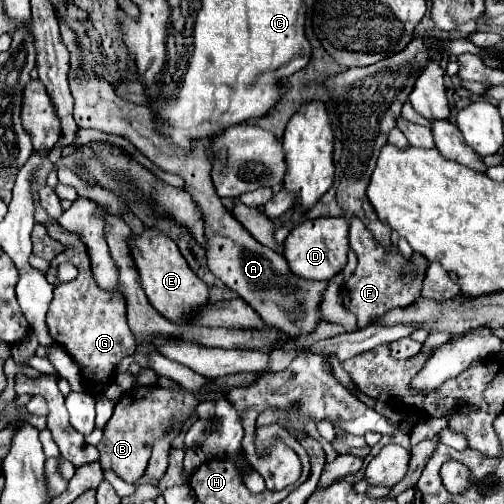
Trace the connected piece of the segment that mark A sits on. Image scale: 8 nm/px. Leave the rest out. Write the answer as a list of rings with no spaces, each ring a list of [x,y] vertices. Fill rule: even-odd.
[[[59,20],[59,28],[61,28],[61,40],[63,44],[67,46],[69,54],[71,54],[71,60],[69,60],[69,86],[71,86],[71,94],[75,98],[75,122],[79,128],[93,128],[93,130],[101,130],[101,132],[107,132],[107,134],[119,134],[119,136],[127,136],[151,162],[155,162],[159,168],[167,170],[167,172],[173,172],[177,176],[181,176],[185,182],[187,182],[187,190],[189,194],[193,194],[193,200],[201,206],[203,214],[205,214],[205,232],[207,232],[207,264],[209,264],[209,270],[223,282],[227,284],[231,290],[235,290],[249,306],[253,306],[253,310],[257,310],[257,314],[261,314],[263,322],[267,326],[273,326],[273,328],[281,328],[285,334],[291,334],[293,338],[299,338],[299,336],[307,336],[307,334],[313,334],[317,324],[321,322],[321,314],[319,314],[319,304],[321,304],[321,298],[323,298],[323,292],[327,288],[329,282],[317,282],[317,280],[305,280],[305,278],[299,278],[291,272],[287,260],[283,254],[279,252],[273,252],[269,250],[267,246],[261,246],[243,226],[241,222],[237,222],[237,218],[223,206],[221,198],[217,196],[215,188],[213,188],[213,182],[211,182],[211,162],[207,158],[207,148],[201,144],[197,146],[195,150],[191,150],[189,154],[183,154],[179,152],[177,148],[171,148],[167,138],[155,134],[155,128],[157,128],[157,122],[153,122],[153,110],[149,106],[139,106],[139,104],[133,104],[133,102],[127,102],[127,100],[121,100],[115,92],[113,92],[113,86],[107,84],[105,78],[97,76],[97,74],[89,74],[85,76],[83,74],[83,68],[81,68],[81,48],[77,44],[77,34],[63,22]]]

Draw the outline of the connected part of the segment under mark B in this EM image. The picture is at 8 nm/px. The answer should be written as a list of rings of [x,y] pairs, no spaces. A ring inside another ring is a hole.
[[[137,386],[121,394],[121,398],[115,404],[111,420],[103,428],[103,438],[97,444],[101,452],[101,468],[113,470],[121,480],[135,482],[143,476],[147,462],[151,458],[151,448],[155,438],[159,438],[169,420],[177,416],[177,420],[185,420],[199,404],[201,392],[189,392],[189,390],[163,390],[161,386]]]

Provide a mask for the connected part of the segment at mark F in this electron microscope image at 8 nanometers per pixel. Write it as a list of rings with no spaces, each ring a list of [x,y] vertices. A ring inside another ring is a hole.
[[[351,218],[351,230],[349,230],[349,244],[351,250],[357,254],[357,270],[343,286],[343,304],[347,310],[351,310],[357,316],[357,322],[361,328],[369,326],[373,320],[381,318],[393,308],[405,308],[411,306],[421,298],[421,286],[425,278],[425,270],[429,266],[429,260],[425,260],[421,254],[413,252],[409,258],[401,256],[397,246],[381,246],[373,234],[365,228],[361,218]]]

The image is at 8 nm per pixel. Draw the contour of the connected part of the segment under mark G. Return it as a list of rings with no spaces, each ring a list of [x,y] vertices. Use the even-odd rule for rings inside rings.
[[[49,224],[47,234],[53,240],[65,242],[65,246],[69,248],[51,260],[51,268],[45,274],[47,282],[55,284],[57,264],[63,260],[71,260],[79,270],[79,276],[73,282],[55,286],[53,302],[47,312],[47,328],[49,328],[51,338],[59,346],[63,346],[67,350],[67,354],[79,364],[81,378],[85,380],[83,382],[85,392],[91,396],[97,396],[97,394],[103,394],[103,390],[109,382],[113,382],[117,364],[125,356],[131,356],[137,348],[137,342],[135,342],[133,332],[129,330],[127,318],[125,318],[125,298],[119,292],[99,288],[99,284],[95,282],[93,272],[91,272],[91,260],[89,260],[87,246],[81,242],[79,234],[69,232],[57,224]]]

